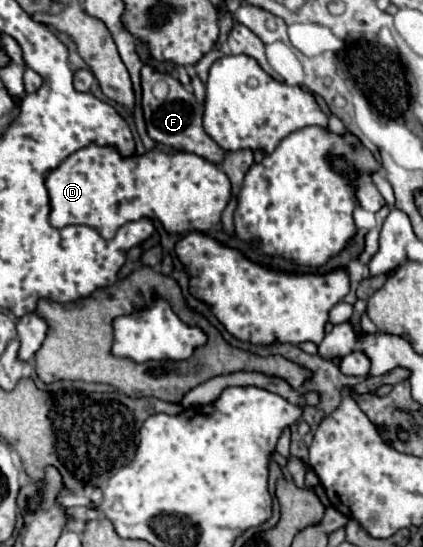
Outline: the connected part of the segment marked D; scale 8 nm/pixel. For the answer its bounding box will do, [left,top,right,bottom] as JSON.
[47,145,231,237]

